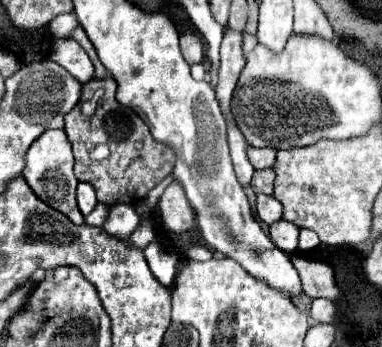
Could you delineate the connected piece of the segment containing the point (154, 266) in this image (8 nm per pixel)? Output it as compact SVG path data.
M157 240L149 242L149 246L145 248L145 258L147 258L147 264L153 272L153 276L163 284L163 286L171 286L173 284L173 278L175 278L175 272L177 272L177 262L179 262L179 256L173 254L173 252L165 252L161 248L161 244Z

